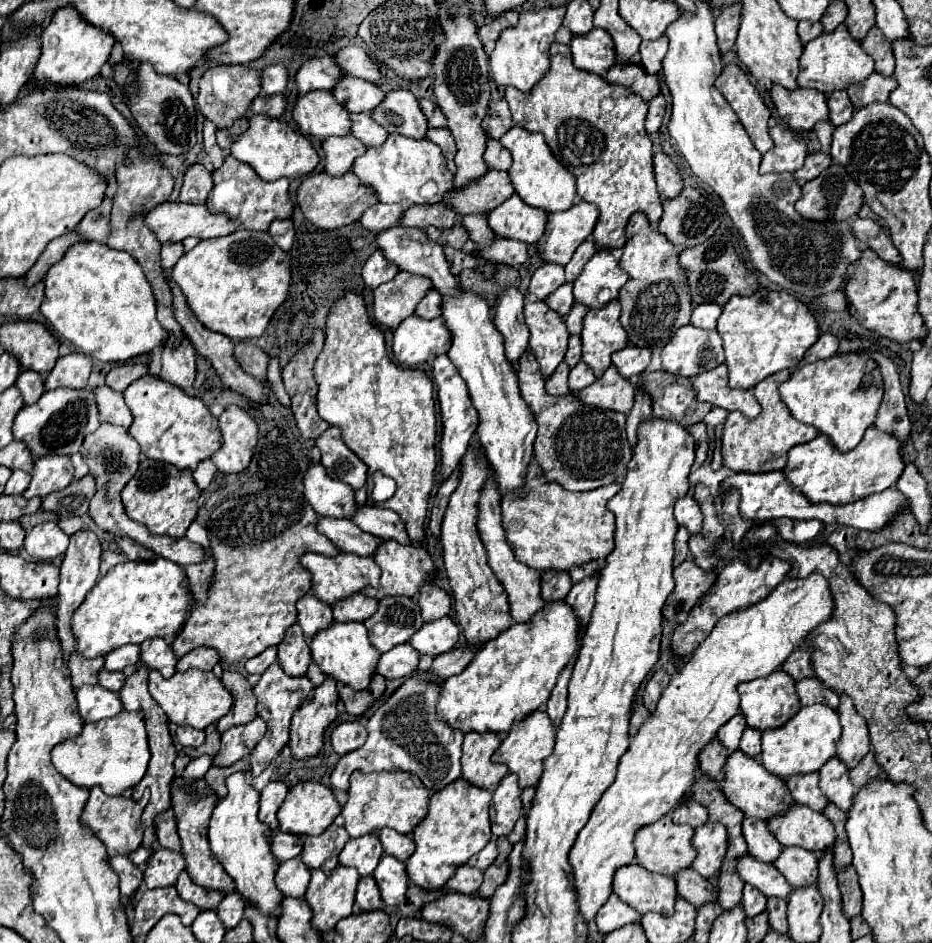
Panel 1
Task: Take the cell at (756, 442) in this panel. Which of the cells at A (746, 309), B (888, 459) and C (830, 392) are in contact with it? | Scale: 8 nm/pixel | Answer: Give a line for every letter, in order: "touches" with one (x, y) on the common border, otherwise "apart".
A: touches (769, 376)
B: touches (794, 446)
C: touches (788, 407)

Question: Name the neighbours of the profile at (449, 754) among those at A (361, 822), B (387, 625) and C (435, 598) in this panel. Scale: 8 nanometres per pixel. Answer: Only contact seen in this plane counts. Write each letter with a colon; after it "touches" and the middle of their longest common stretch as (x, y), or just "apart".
A: touches (389, 770)
B: apart
C: apart

